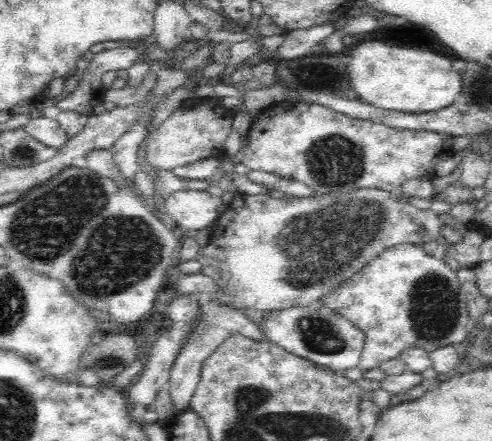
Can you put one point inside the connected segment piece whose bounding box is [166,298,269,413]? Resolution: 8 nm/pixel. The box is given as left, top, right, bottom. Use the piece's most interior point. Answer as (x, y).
(218, 323)

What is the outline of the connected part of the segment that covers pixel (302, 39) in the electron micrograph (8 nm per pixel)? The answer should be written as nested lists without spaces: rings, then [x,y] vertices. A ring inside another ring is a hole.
[[[324,23],[288,31],[283,37],[282,44],[277,48],[275,55],[286,60],[294,60],[313,52],[313,48],[320,46],[334,32],[333,23]]]

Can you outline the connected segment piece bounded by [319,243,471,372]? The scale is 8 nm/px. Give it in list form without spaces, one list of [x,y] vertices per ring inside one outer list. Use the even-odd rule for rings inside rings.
[[[412,243],[385,248],[380,256],[325,294],[319,306],[343,316],[364,335],[364,346],[357,366],[362,372],[399,358],[410,348],[418,348],[429,354],[447,345],[460,344],[469,339],[471,330],[465,292],[461,289],[454,265],[430,256],[422,246]]]

